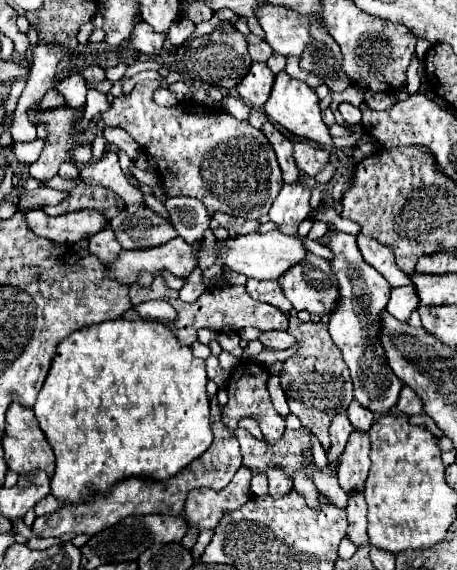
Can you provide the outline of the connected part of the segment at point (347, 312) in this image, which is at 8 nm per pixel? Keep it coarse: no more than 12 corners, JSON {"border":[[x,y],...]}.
{"border":[[330,230],[340,302],[328,324],[356,400],[394,410],[402,382],[378,340],[390,286]]}

